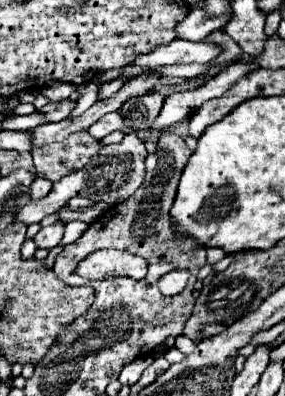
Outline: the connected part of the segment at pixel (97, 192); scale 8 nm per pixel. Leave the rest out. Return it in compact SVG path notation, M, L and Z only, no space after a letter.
M125 133L121 143L101 147L99 155L95 155L95 159L91 159L91 163L87 163L85 169L73 171L71 175L65 175L63 179L55 181L53 189L49 191L47 197L43 197L39 201L31 201L31 203L27 203L27 207L21 207L17 219L25 225L39 223L45 215L57 213L63 205L67 205L71 197L87 197L93 201L103 201L107 205L121 203L123 199L129 199L141 187L143 177L145 177L145 157L147 157L147 149L145 149L143 141L139 139L139 135Z

